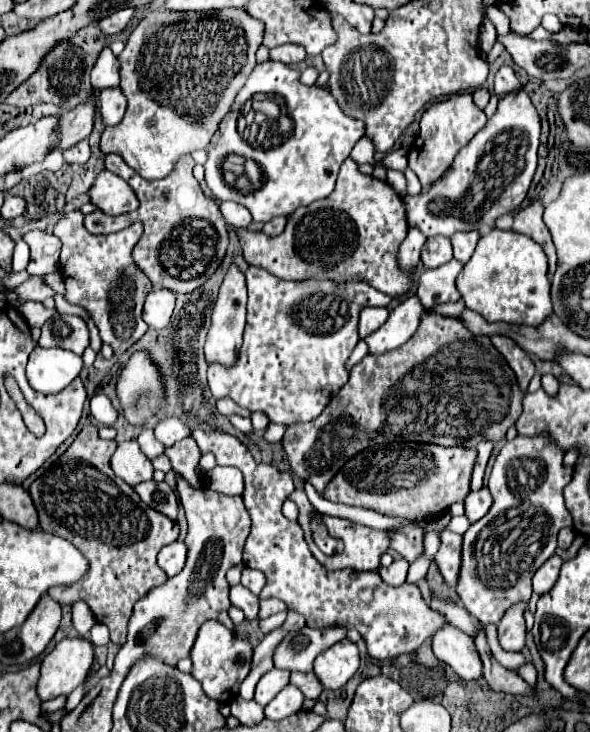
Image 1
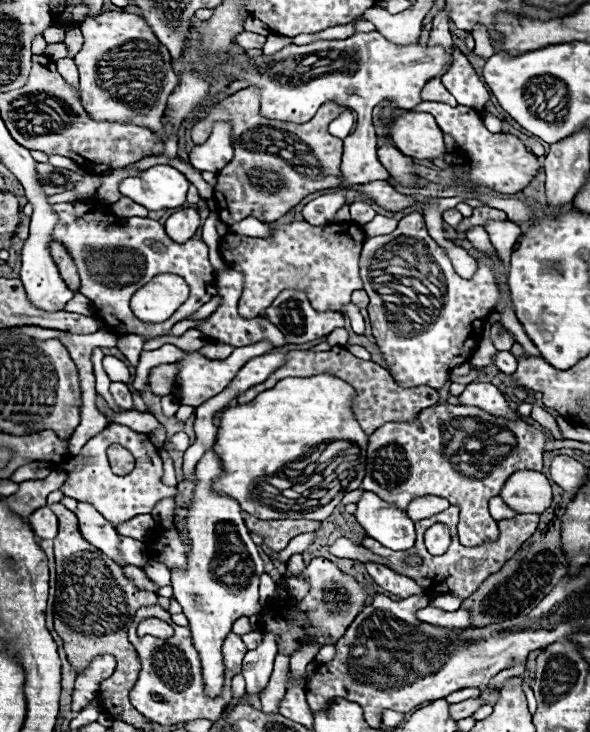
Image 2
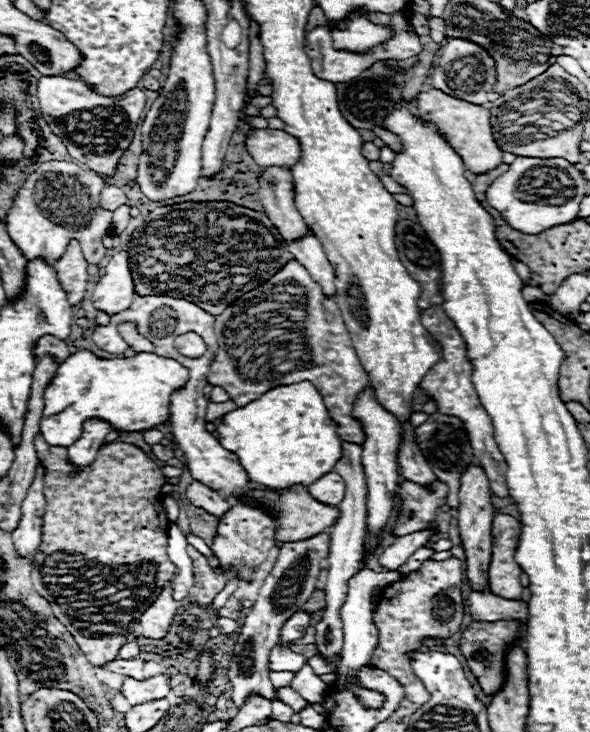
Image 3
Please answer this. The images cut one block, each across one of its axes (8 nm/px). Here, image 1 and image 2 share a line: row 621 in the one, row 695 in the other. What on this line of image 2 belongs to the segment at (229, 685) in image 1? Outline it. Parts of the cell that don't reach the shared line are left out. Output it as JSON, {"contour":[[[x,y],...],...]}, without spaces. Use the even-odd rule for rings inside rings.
{"contour":[[[214,448],[206,450],[196,464],[196,488],[188,506],[186,532],[190,540],[186,568],[172,570],[174,598],[180,602],[184,616],[190,620],[194,644],[200,652],[206,694],[218,696],[224,678],[222,642],[230,634],[232,624],[240,616],[260,612],[260,574],[264,572],[258,546],[254,546],[248,528],[244,526],[244,512],[234,498],[214,492],[214,480],[224,474],[222,462]]]}

